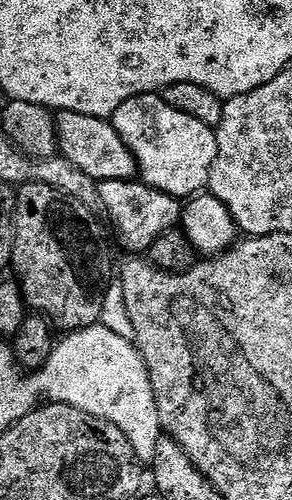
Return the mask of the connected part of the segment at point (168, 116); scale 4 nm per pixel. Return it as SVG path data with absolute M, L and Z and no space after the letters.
M142 93L140 97L131 97L125 103L121 103L121 107L117 107L117 111L109 119L114 125L117 135L121 135L121 139L125 139L125 147L129 147L129 151L135 157L138 176L144 185L151 185L157 191L165 191L169 195L180 199L190 199L196 195L202 194L207 189L209 183L209 175L213 171L213 159L217 159L217 139L215 138L215 129L207 126L200 119L194 118L193 115L187 115L182 111L177 111L168 103L165 103L162 96L153 93Z

